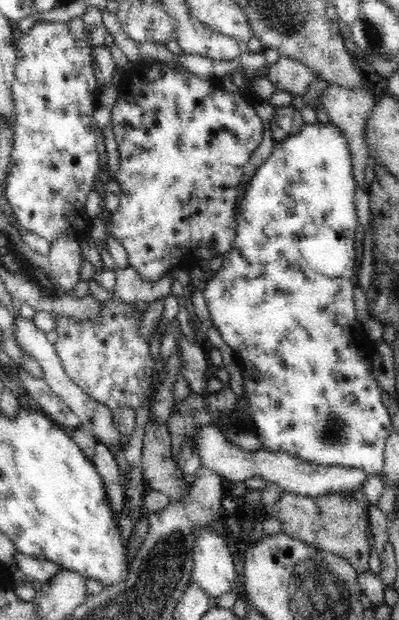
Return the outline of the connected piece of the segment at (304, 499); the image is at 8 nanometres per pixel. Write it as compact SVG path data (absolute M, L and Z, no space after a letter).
M284 492L267 510L282 525L281 535L288 535L304 544L330 552L352 564L356 573L369 570L370 541L366 535L364 507L353 497L333 493L315 498Z

